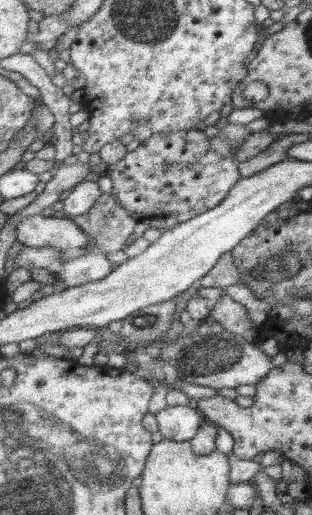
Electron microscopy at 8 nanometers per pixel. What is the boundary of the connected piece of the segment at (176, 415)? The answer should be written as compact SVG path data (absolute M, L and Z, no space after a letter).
M196 404L167 406L155 415L159 433L173 441L191 441L204 423L205 415Z

